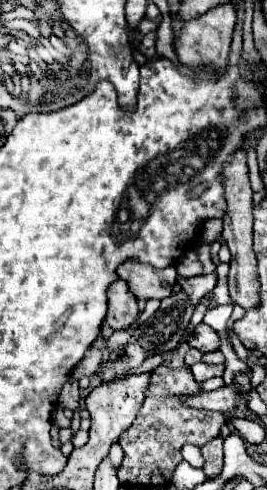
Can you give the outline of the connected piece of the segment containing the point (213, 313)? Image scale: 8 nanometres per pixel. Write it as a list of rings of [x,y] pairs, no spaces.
[[[218,305],[209,309],[203,318],[203,322],[215,329],[216,332],[223,332],[232,344],[231,334],[227,329],[228,319],[231,317],[234,305]]]

